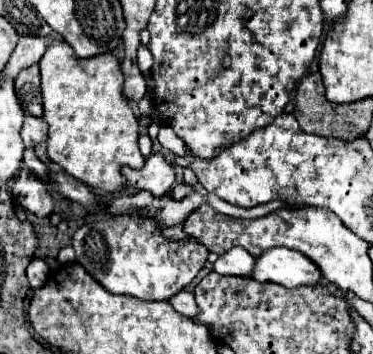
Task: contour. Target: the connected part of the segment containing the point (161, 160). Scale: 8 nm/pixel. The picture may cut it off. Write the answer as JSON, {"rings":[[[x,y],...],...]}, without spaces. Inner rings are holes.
{"rings":[[[153,153],[145,159],[145,167],[141,169],[129,169],[124,166],[121,169],[125,181],[129,183],[129,187],[133,189],[143,189],[149,191],[155,197],[165,195],[171,185],[175,183],[175,169],[171,167],[171,163],[165,161],[165,157],[161,153]]]}

